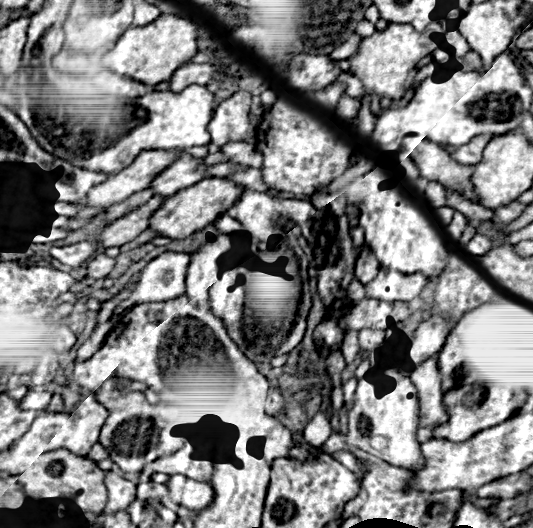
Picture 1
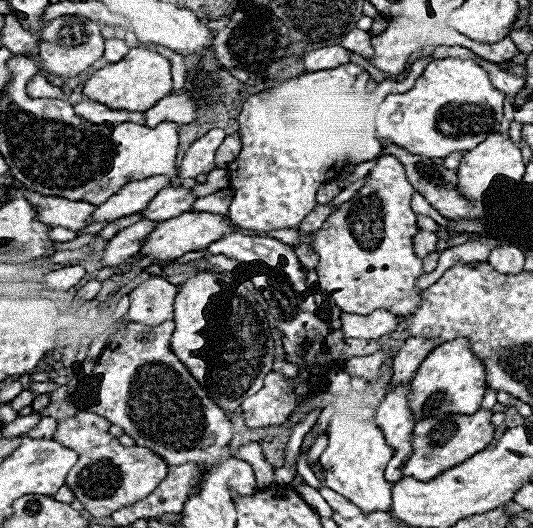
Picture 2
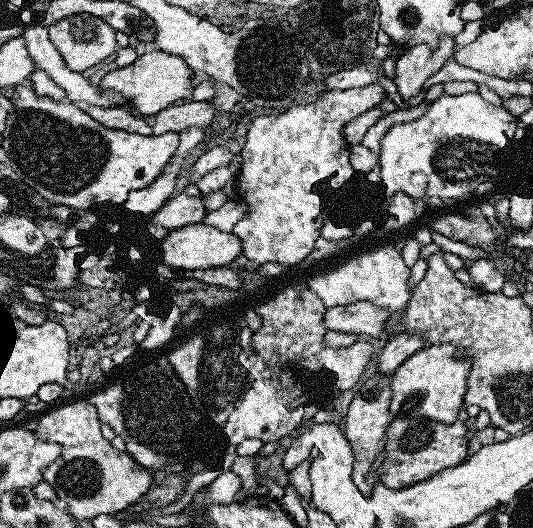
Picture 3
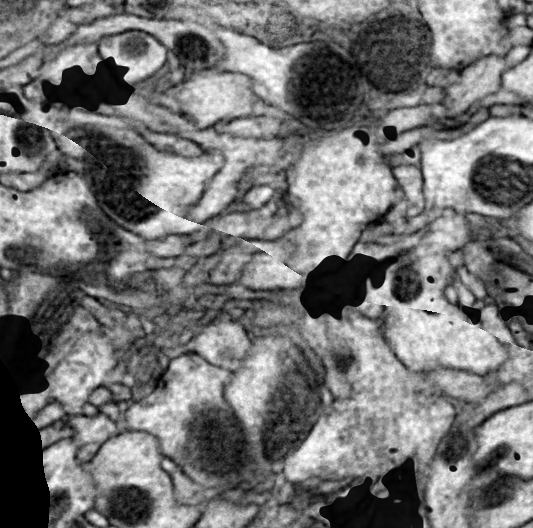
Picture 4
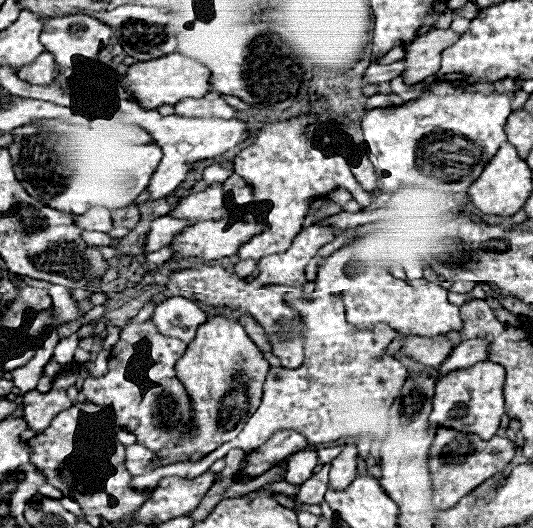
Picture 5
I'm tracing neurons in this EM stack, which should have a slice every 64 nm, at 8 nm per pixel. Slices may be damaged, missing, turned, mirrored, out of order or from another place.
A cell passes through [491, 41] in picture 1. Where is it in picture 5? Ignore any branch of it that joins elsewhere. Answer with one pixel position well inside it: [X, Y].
[514, 39]

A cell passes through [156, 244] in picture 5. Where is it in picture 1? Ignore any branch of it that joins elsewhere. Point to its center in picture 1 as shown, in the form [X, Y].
[122, 232]

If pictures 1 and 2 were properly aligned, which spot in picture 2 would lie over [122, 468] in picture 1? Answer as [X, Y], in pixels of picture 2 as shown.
[93, 508]

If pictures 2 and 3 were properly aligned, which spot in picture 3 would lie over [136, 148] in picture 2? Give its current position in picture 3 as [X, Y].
[137, 152]

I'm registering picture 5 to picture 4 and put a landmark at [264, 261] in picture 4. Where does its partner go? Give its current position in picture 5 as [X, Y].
[183, 231]

